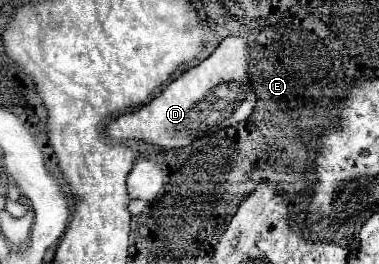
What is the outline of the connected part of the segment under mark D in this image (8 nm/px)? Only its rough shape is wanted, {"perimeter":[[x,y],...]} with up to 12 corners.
{"perimeter":[[227,36],[107,136],[189,146],[245,120],[247,42]]}

